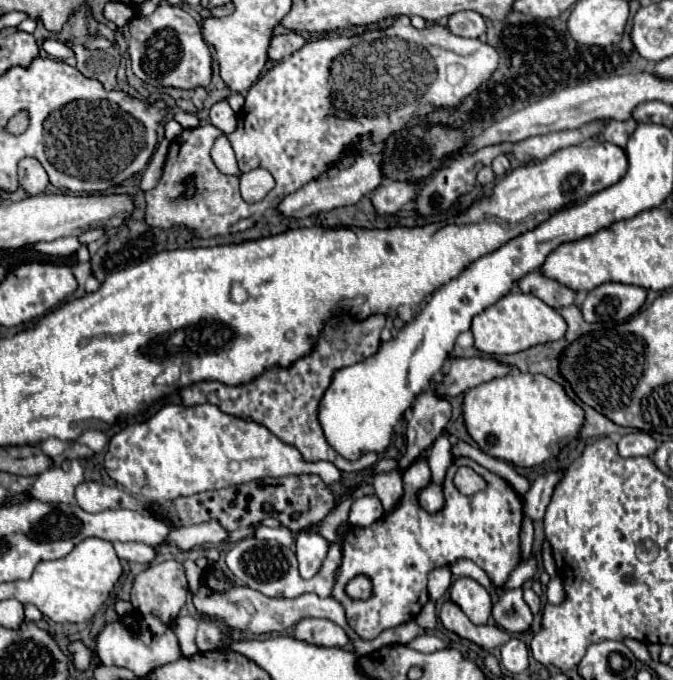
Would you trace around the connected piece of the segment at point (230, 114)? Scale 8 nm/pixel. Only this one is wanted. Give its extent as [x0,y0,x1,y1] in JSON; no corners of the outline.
[210,102,236,134]

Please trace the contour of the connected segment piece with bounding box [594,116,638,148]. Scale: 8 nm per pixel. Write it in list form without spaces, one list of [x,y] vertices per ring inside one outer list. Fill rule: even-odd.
[[[630,116],[628,120],[624,122],[618,122],[618,120],[606,120],[606,128],[594,136],[594,140],[608,140],[620,148],[626,148],[626,142],[628,142],[628,136],[636,130],[636,120]]]

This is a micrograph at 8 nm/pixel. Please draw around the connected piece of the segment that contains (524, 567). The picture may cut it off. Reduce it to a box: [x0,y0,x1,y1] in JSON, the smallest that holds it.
[504,558,536,590]

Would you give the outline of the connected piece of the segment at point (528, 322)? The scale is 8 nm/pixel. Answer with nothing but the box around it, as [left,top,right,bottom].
[472,294,568,356]

